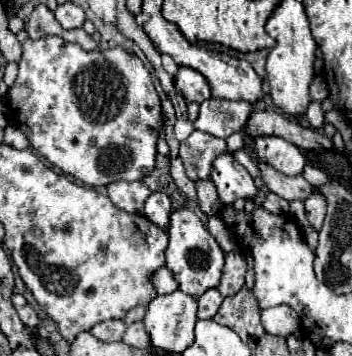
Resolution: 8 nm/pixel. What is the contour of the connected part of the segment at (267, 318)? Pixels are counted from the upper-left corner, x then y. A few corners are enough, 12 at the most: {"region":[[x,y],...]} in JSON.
{"region":[[289,305],[263,309],[267,333],[289,337],[299,329],[299,315]]}

